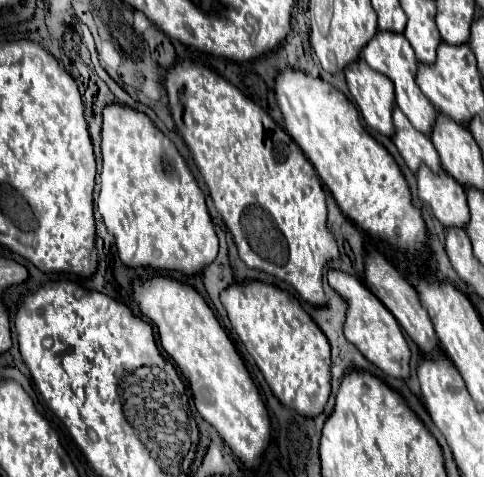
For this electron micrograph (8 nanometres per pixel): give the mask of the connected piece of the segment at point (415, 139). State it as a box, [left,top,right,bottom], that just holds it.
[393,107,441,173]

